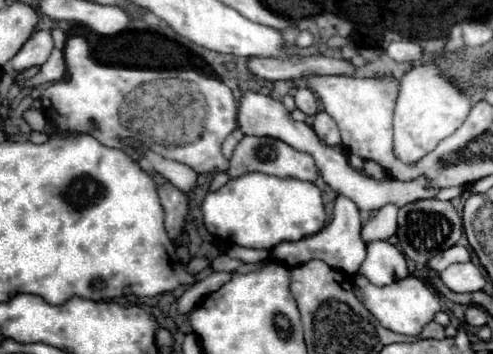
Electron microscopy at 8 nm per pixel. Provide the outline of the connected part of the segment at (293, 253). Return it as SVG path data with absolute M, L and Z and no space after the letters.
M337 197L337 201L335 201L335 217L329 223L329 227L321 229L313 237L305 237L305 239L299 239L295 243L279 243L275 249L271 249L271 257L275 261L279 261L279 263L285 263L287 267L299 267L301 263L307 263L307 261L313 261L313 259L321 259L329 267L341 269L341 271L353 275L355 269L367 257L367 243L361 239L359 209L347 197Z

